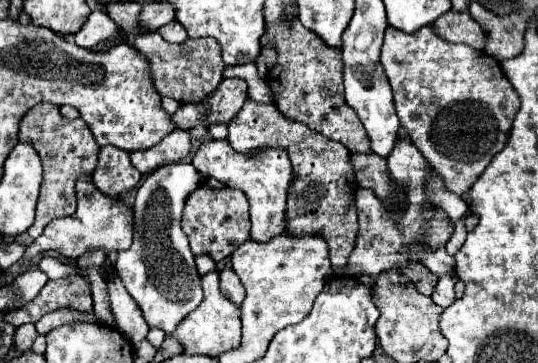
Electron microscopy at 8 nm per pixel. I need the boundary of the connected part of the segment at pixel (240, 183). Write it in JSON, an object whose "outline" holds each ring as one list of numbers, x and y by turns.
{"outline":[[206,140,192,158,192,164,204,178,214,178,224,182,230,188,238,188,246,194,250,202,250,220,252,220,252,240,268,242,276,234,286,230,286,196,292,180,292,164,286,150,280,148,258,148,258,154,248,156,236,152,228,140]]}

